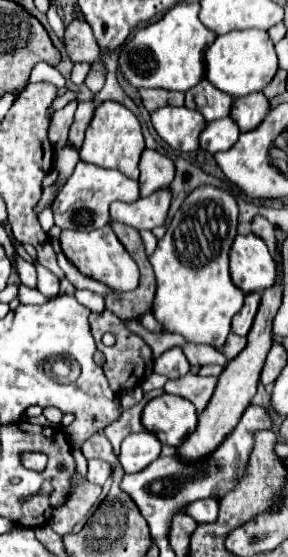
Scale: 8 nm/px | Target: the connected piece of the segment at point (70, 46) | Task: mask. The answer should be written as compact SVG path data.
M72 20L64 30L64 46L68 58L76 62L88 62L100 58L100 48L92 36L92 28L86 20Z

